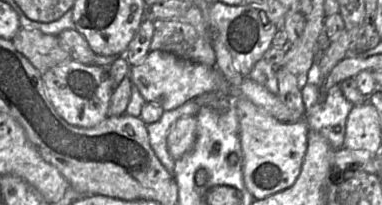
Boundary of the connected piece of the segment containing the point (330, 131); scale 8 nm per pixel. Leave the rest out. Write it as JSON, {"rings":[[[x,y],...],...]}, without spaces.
{"rings":[[[316,65],[309,72],[308,81],[301,89],[305,116],[309,129],[323,135],[333,149],[344,146],[346,121],[354,104],[348,101],[339,84],[328,91],[326,100],[319,103],[319,81]]]}

